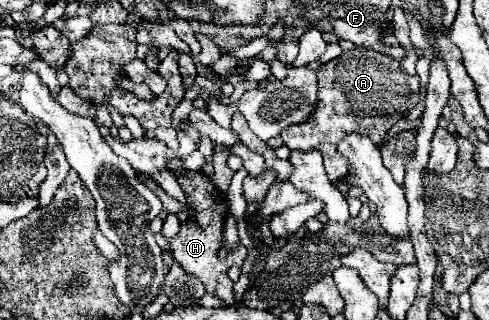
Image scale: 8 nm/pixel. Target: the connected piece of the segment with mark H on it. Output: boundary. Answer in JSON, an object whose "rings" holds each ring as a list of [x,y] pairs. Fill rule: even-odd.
{"rings":[[[190,170],[190,176],[186,176],[186,180],[178,180],[178,184],[182,186],[184,194],[186,194],[186,206],[174,198],[170,198],[168,194],[162,192],[162,188],[158,188],[150,176],[142,176],[142,181],[160,200],[162,200],[163,209],[169,213],[186,212],[186,208],[192,208],[194,214],[196,214],[196,220],[188,220],[182,228],[180,228],[180,234],[170,240],[170,250],[174,254],[174,260],[192,276],[200,278],[202,284],[206,286],[206,292],[220,298],[224,304],[236,304],[236,298],[234,298],[234,282],[228,278],[228,268],[232,264],[242,264],[244,256],[248,254],[248,250],[240,244],[238,248],[234,248],[228,258],[224,260],[218,260],[218,250],[220,250],[220,240],[222,240],[222,226],[224,226],[224,218],[226,218],[226,212],[228,212],[228,200],[226,196],[212,184],[212,180],[200,172],[192,172]]]}

